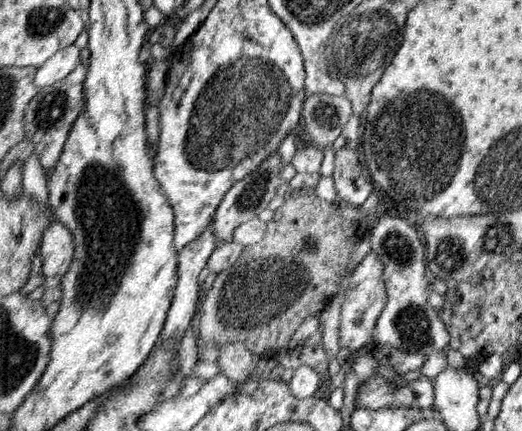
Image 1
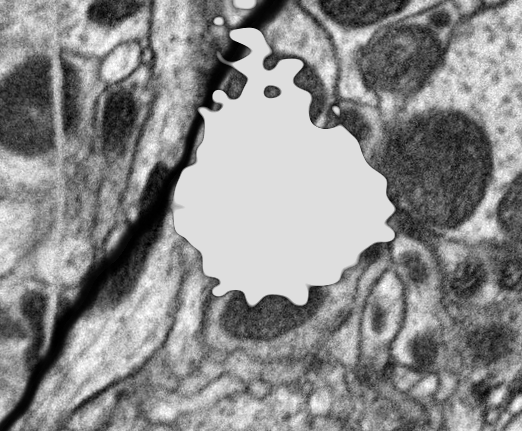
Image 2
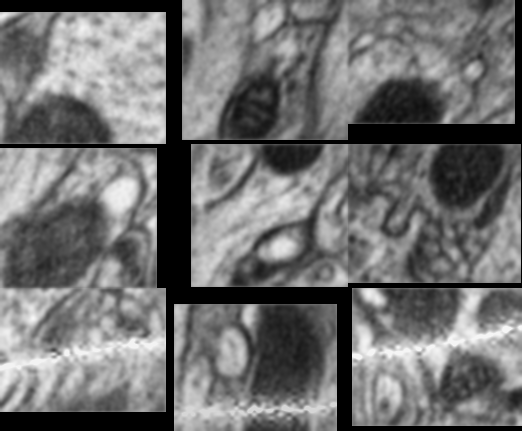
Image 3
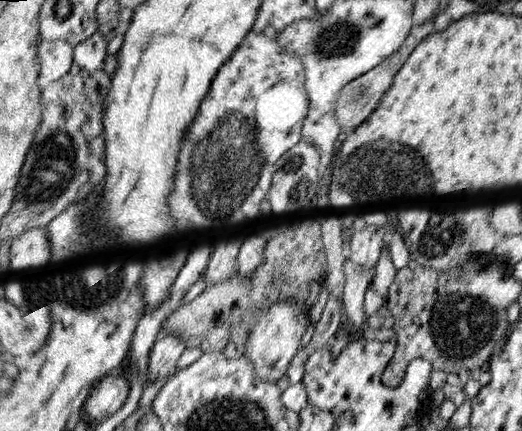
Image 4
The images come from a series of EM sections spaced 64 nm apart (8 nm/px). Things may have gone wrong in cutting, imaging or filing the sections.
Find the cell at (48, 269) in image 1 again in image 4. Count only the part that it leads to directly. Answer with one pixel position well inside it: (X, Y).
(32, 251)

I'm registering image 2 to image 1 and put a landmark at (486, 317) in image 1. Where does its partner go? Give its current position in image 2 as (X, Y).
(499, 347)

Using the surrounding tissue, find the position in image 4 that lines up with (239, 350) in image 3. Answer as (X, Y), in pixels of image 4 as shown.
(38, 255)

